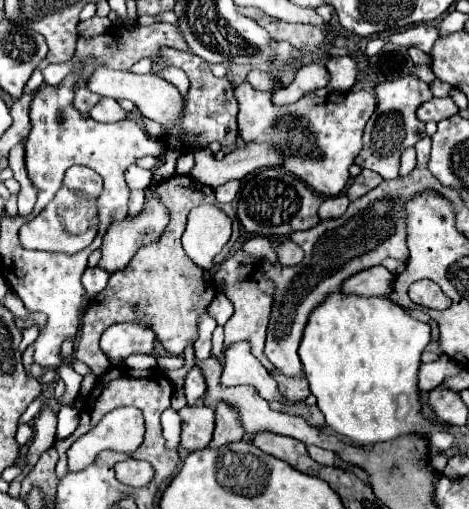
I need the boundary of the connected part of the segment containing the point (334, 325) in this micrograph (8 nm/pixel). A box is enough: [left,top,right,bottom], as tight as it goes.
[298,292,430,446]

